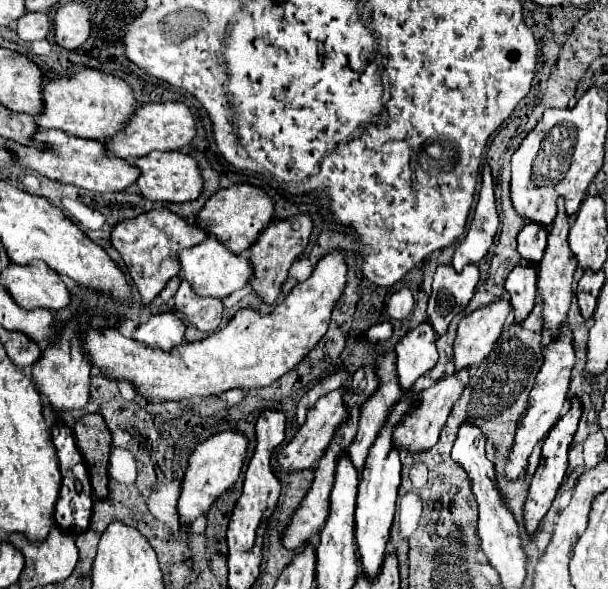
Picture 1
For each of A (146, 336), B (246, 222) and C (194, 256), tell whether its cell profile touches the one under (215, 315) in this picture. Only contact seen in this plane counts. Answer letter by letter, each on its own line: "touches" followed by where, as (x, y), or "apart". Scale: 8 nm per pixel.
A: touches (182, 317)
B: apart
C: touches (199, 295)

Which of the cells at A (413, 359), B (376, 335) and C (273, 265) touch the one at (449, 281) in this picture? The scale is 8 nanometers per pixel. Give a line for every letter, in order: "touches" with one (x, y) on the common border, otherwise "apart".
A: touches (432, 327)
B: apart
C: apart

